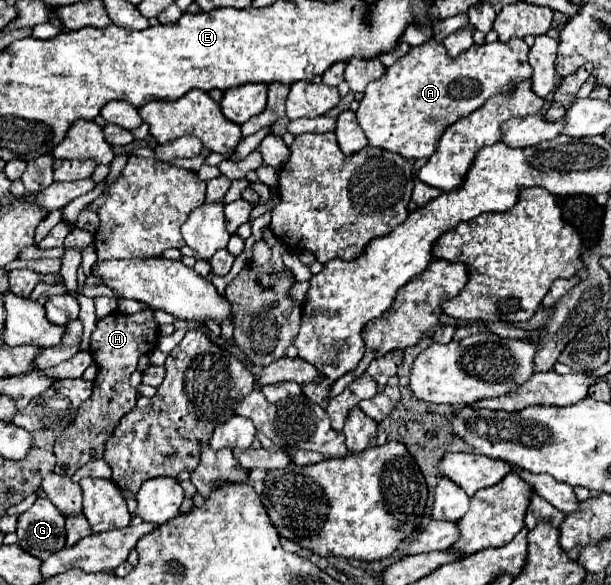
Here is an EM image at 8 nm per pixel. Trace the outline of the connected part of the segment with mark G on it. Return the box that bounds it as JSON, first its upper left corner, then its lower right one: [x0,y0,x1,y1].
[18,498,64,560]

